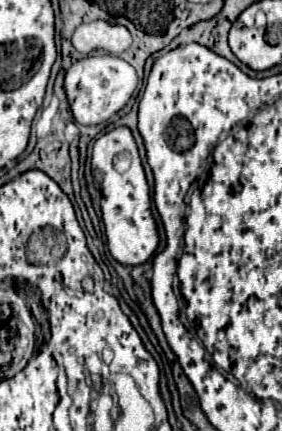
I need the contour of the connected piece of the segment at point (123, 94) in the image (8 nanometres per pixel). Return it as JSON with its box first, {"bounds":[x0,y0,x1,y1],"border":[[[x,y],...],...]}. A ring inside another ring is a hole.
{"bounds":[64,55,138,125],"border":[[[92,55],[74,63],[66,71],[64,89],[72,107],[72,115],[82,125],[98,125],[118,113],[132,97],[138,85],[138,75],[132,65],[114,55]]]}

